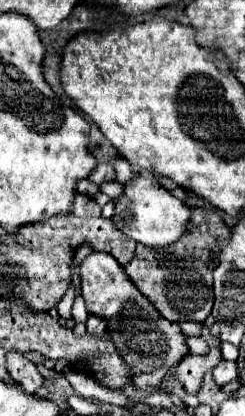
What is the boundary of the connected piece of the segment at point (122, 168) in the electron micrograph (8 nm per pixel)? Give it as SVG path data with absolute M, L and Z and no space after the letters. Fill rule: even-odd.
M116 157L116 159L110 161L110 165L116 169L116 175L118 175L116 179L118 179L118 183L126 185L126 183L130 183L130 181L134 179L134 169L132 169L132 165L130 165L126 159Z

